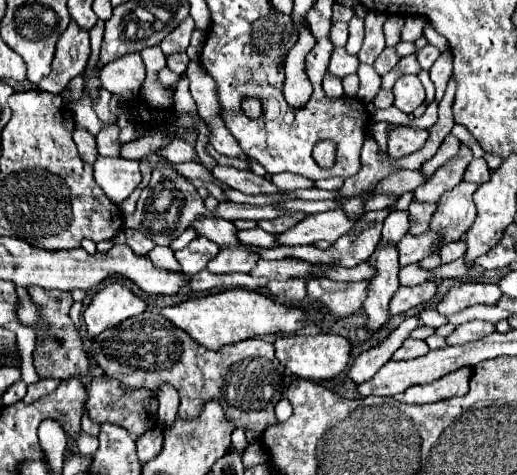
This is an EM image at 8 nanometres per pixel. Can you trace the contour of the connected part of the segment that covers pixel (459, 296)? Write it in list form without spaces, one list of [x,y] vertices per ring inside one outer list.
[[[465,281],[465,283],[459,283],[457,287],[451,287],[443,295],[443,299],[435,305],[435,309],[441,315],[451,315],[451,313],[457,313],[465,307],[479,305],[479,303],[493,305],[499,301],[499,297],[501,297],[501,289],[497,285]]]

